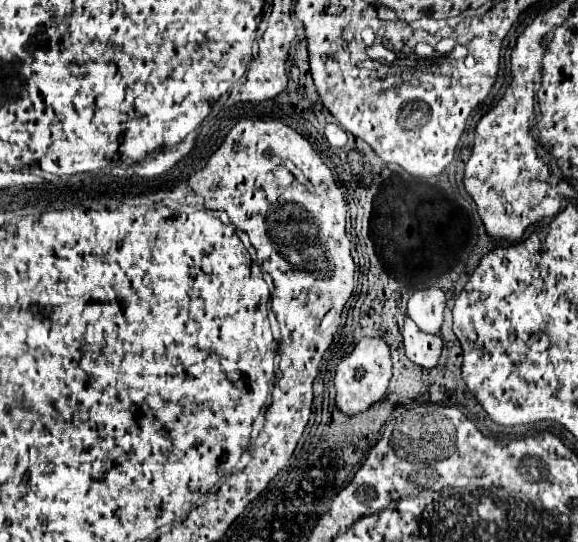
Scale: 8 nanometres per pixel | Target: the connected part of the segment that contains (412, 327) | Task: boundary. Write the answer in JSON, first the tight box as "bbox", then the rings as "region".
{"bbox":[404,315,442,369],"region":[[[406,315],[404,319],[404,347],[406,357],[414,363],[418,363],[424,369],[432,369],[438,363],[438,357],[442,353],[442,339],[438,335],[424,333],[416,327],[416,323]]]}

